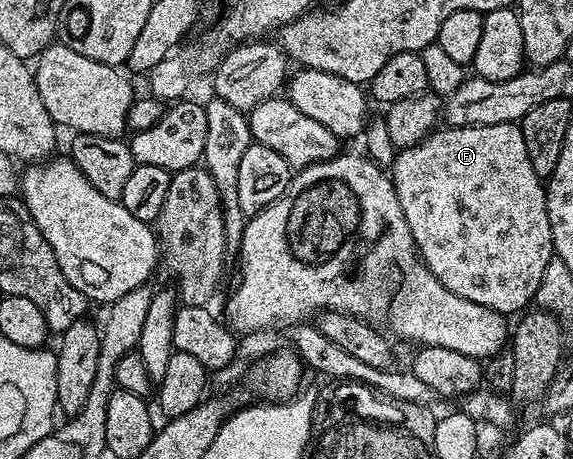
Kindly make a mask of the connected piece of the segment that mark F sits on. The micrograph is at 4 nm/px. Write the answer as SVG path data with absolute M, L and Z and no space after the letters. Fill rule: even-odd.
M518 123L480 125L479 127L446 127L435 130L424 141L411 147L403 147L395 154L392 178L396 197L400 201L400 209L404 213L404 221L408 221L408 229L412 233L414 244L418 246L422 262L438 278L440 285L444 285L444 289L452 289L456 297L464 297L464 301L476 301L476 305L496 309L507 317L513 316L513 311L525 312L534 303L534 294L536 289L540 289L544 269L548 269L548 261L555 258L554 242L552 241L552 225L548 221L544 181L538 176L536 169L532 169L532 161L528 161L524 133Z

